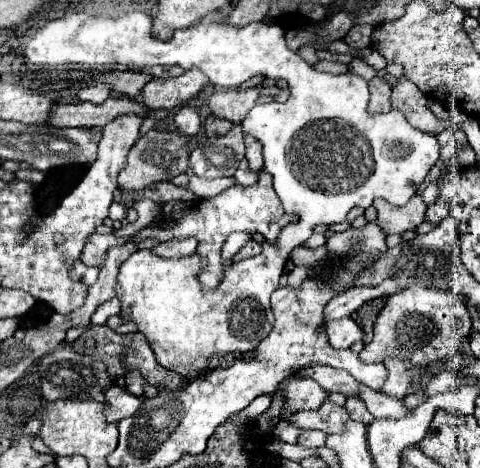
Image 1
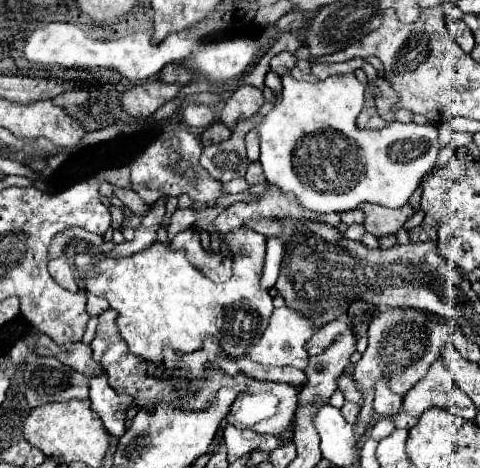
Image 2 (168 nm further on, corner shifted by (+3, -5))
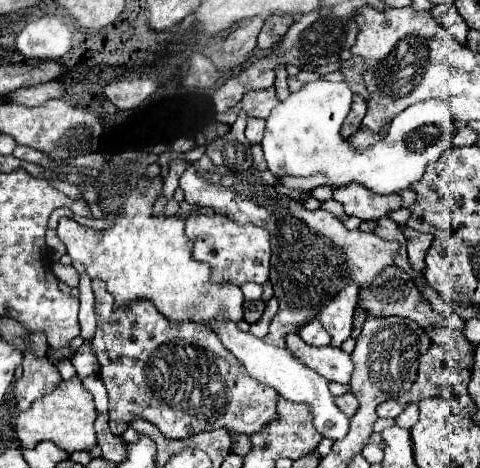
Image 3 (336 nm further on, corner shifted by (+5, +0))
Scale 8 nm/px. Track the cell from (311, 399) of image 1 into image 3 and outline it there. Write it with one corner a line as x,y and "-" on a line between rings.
92,280
92,290
98,322
92,352
100,364
100,380
108,390
110,430
114,436
122,436
136,418
148,420
172,440
218,428
250,436
274,420
278,392
250,378
246,368
204,324
174,324
148,300
114,310
104,280

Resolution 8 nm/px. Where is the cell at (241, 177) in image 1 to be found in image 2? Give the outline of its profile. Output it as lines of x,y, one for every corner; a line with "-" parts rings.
254,161
254,163
248,165
248,171
246,171
244,179
248,181
248,185
258,185
258,183
264,183
266,181
264,179
264,173
262,173
262,167
260,167
258,161

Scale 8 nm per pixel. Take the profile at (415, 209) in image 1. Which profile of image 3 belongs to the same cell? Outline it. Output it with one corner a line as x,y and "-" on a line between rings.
358,182
332,190
332,198
346,208
346,214
360,220
378,220
402,206
402,198
398,194
374,194

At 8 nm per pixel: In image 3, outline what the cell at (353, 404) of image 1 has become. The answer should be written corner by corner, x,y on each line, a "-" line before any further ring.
346,392
346,394
342,394
342,396
336,396
336,398
334,398
334,404
336,404
348,418
352,418
352,416
356,414
356,410
358,410
358,400
356,400
350,392

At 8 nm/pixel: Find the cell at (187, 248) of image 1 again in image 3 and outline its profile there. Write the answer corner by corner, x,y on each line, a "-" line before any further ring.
200,214
190,216
186,222
186,236
196,238
192,258
212,266
211,282
230,283
237,286
242,282
258,282
264,284
270,274
270,234
266,228
248,224
236,224
226,214

